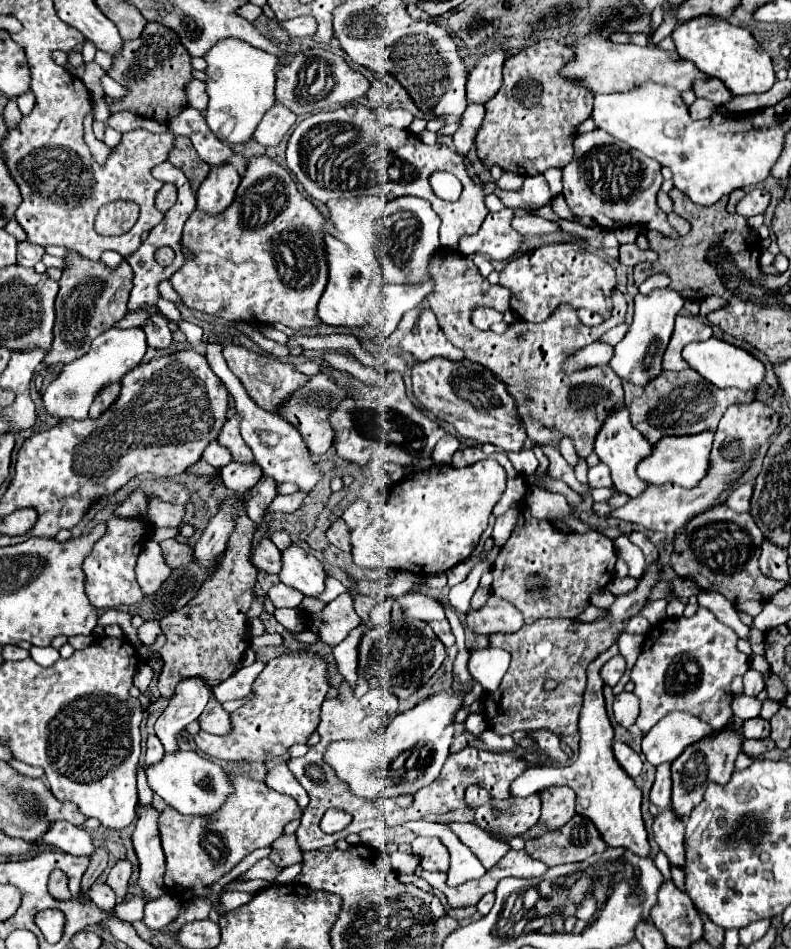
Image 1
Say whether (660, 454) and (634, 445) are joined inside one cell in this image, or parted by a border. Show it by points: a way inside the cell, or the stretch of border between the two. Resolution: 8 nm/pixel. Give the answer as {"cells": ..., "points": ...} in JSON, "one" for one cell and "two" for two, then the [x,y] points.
{"cells":"two","points":[[648,484],[645,483],[637,475],[636,468],[637,465],[645,457],[647,457],[648,454],[651,454],[652,444]]}

